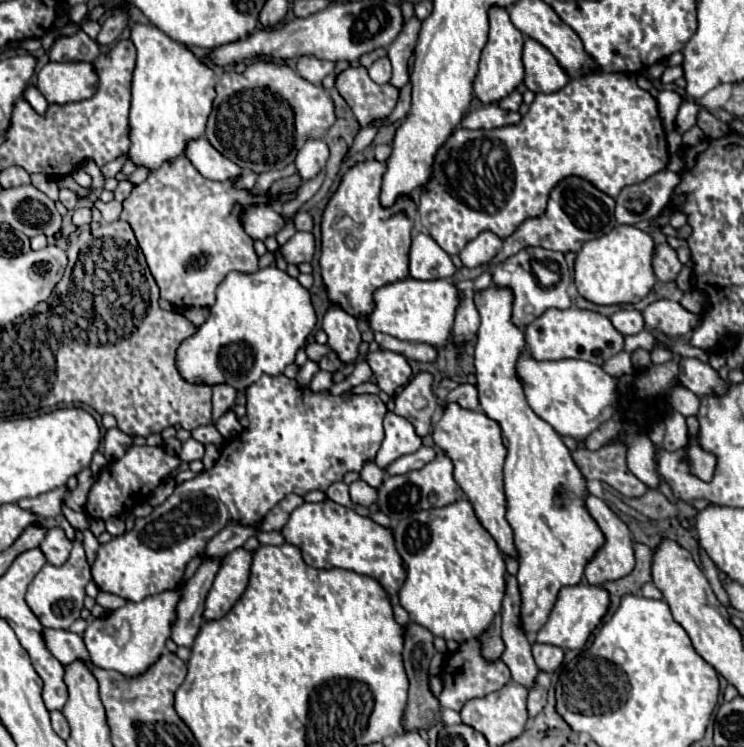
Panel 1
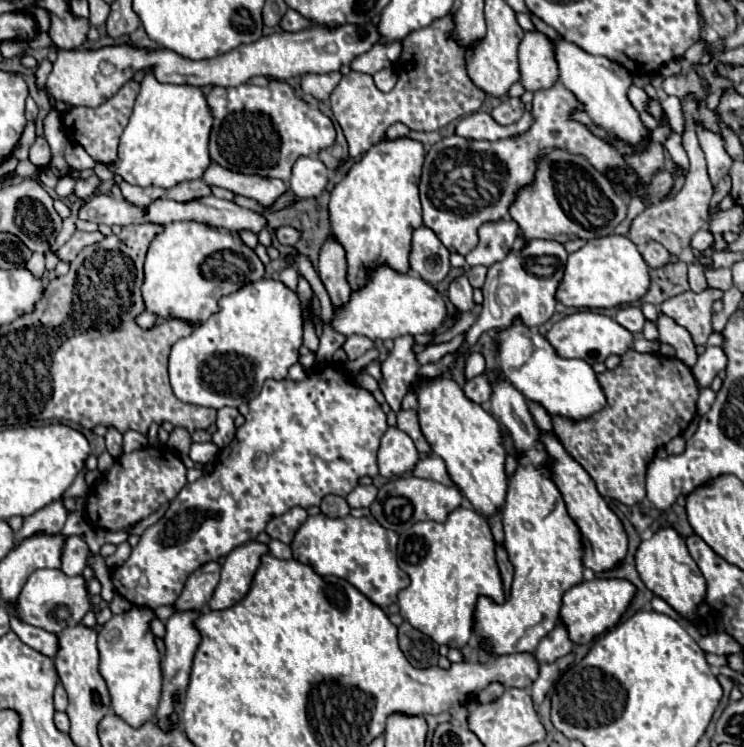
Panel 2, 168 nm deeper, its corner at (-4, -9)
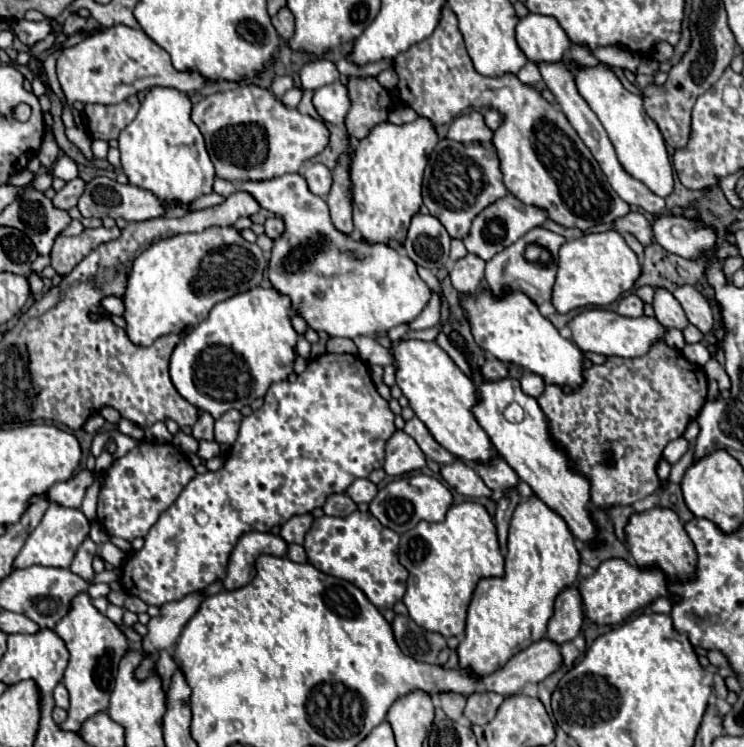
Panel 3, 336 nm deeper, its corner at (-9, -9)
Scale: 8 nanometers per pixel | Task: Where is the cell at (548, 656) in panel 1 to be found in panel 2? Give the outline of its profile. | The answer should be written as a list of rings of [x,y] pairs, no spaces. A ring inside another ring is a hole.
[[[558,623],[538,645],[534,657],[538,663],[554,663],[556,659],[568,655],[572,651],[572,641],[568,639],[566,627],[562,623]]]

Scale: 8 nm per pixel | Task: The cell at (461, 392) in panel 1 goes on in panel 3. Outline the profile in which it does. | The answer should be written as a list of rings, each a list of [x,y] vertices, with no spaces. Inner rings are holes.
[[[487,359],[487,363],[481,367],[481,373],[485,379],[489,381],[497,381],[509,375],[509,367],[507,363],[499,363],[499,359]]]

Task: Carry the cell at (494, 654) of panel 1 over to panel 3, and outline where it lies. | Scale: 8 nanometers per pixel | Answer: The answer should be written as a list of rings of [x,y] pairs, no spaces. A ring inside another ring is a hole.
[[[477,693],[475,701],[471,695],[463,709],[463,717],[467,717],[471,725],[489,723],[495,717],[501,703],[503,703],[503,695],[499,693]]]

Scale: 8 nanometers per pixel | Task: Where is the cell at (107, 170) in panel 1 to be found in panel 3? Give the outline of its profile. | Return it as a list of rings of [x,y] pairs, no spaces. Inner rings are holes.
[[[77,177],[77,179],[69,181],[59,193],[55,193],[55,197],[53,197],[51,201],[53,201],[53,205],[55,205],[57,209],[69,211],[71,207],[77,205],[77,201],[79,201],[83,189],[85,189],[85,181],[81,181],[81,179]]]

